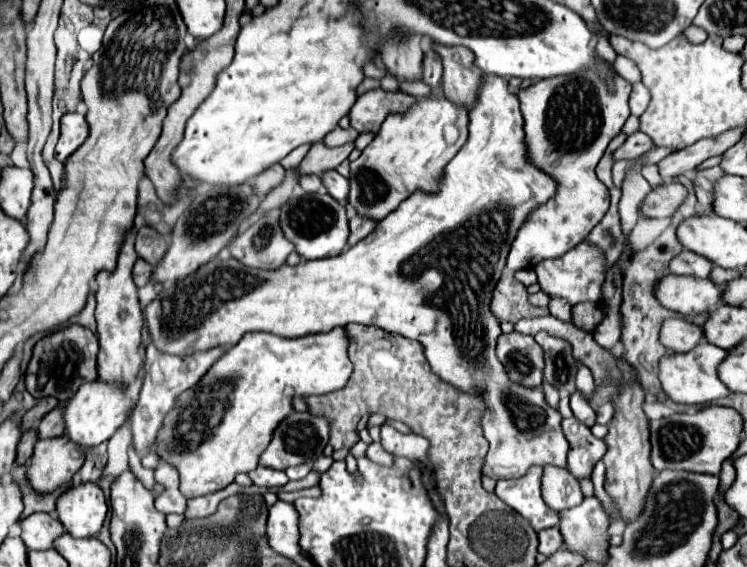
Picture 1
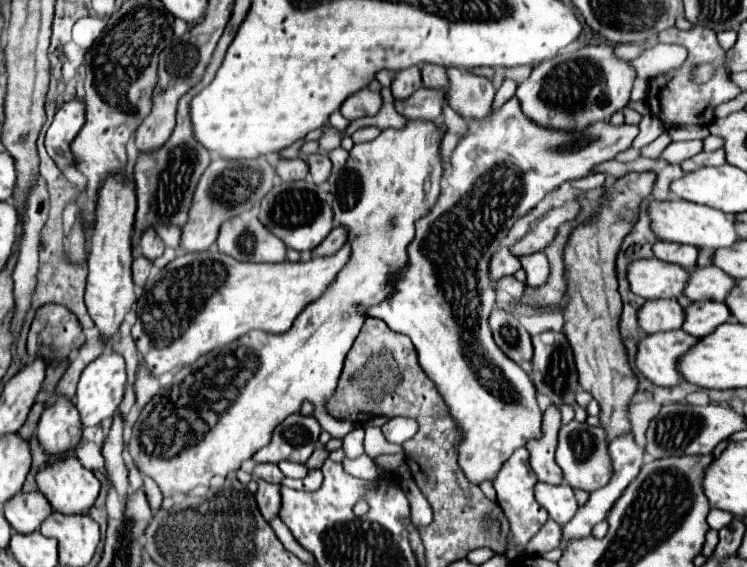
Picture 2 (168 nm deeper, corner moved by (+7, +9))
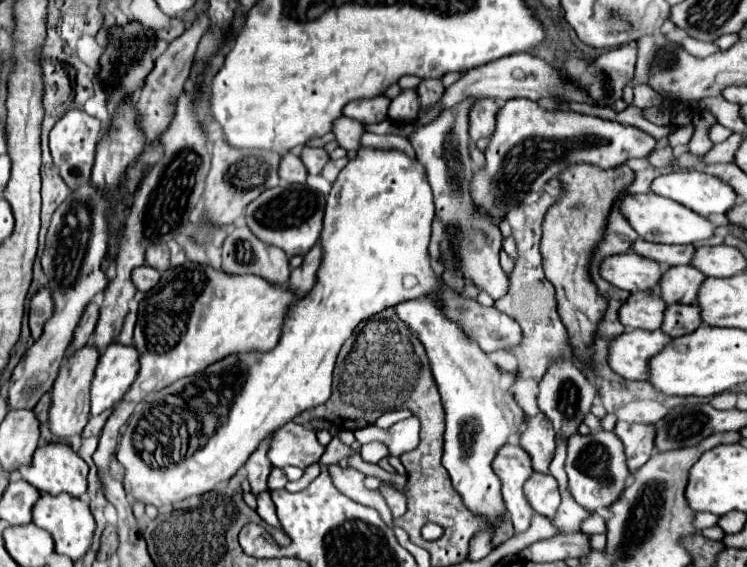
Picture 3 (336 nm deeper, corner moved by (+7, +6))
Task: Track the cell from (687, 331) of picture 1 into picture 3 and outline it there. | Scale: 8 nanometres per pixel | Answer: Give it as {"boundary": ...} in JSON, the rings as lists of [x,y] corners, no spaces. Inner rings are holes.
{"boundary":[[[632,293],[620,307],[620,323],[626,329],[660,329],[666,303],[658,293]]]}

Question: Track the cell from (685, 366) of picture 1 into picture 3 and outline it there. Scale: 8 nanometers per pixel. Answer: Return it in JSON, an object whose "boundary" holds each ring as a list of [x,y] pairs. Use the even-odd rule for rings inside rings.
{"boundary":[[[634,329],[628,331],[608,345],[608,365],[614,373],[618,373],[624,379],[636,379],[644,381],[648,375],[648,361],[662,351],[662,347],[672,341],[668,335],[658,331],[644,331]]]}

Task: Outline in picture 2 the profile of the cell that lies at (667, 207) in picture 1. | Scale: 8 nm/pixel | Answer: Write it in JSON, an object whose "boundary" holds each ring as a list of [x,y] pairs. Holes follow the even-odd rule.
{"boundary":[[[640,172],[640,174],[626,174],[624,178],[620,178],[612,188],[606,190],[606,204],[600,210],[600,220],[598,224],[584,224],[578,226],[564,250],[564,262],[566,262],[566,278],[568,278],[568,296],[570,300],[566,300],[564,306],[564,328],[562,332],[566,334],[572,350],[574,350],[574,360],[576,360],[576,368],[578,368],[578,378],[580,378],[580,386],[590,392],[598,404],[600,404],[600,426],[606,430],[606,440],[612,442],[612,438],[618,438],[618,434],[632,434],[632,424],[628,418],[628,408],[630,402],[634,398],[634,394],[638,392],[638,378],[632,372],[630,364],[628,364],[628,356],[626,356],[626,348],[624,342],[620,338],[618,332],[618,322],[620,322],[620,310],[622,310],[622,300],[618,294],[618,280],[616,280],[616,252],[622,244],[622,240],[630,234],[632,226],[636,224],[636,218],[640,214],[640,202],[650,198],[652,188],[656,182],[656,174],[654,172]]]}

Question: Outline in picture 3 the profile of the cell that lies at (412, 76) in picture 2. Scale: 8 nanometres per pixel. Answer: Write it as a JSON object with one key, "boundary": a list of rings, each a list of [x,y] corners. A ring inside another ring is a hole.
{"boundary":[[[404,89],[396,99],[392,99],[390,109],[388,109],[388,117],[398,123],[412,123],[412,121],[416,121],[418,109],[420,109],[420,101],[418,101],[416,91]]]}

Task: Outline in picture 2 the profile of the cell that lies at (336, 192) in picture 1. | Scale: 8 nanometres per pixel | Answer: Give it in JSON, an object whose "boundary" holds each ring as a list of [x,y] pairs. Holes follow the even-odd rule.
{"boundary":[[[310,154],[306,164],[308,164],[310,174],[312,174],[316,184],[322,184],[322,182],[326,182],[330,178],[332,162],[330,162],[330,158],[326,154]]]}

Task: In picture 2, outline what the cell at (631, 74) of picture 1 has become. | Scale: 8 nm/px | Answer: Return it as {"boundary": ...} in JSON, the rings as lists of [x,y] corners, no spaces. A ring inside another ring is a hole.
{"boundary":[[[656,44],[646,48],[640,58],[634,58],[630,66],[636,70],[638,78],[650,80],[656,74],[664,74],[672,68],[678,68],[686,60],[686,50],[676,44]]]}

